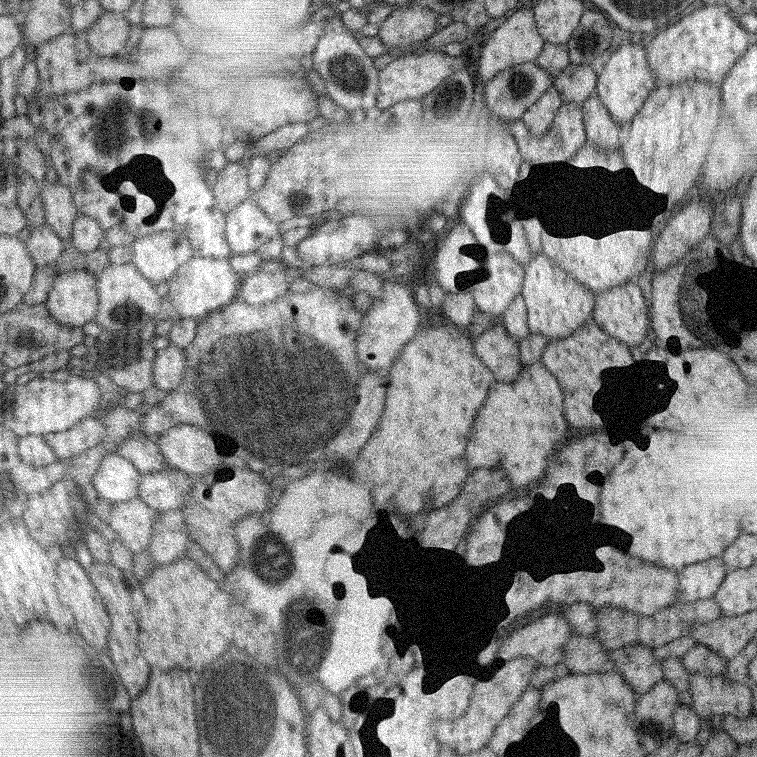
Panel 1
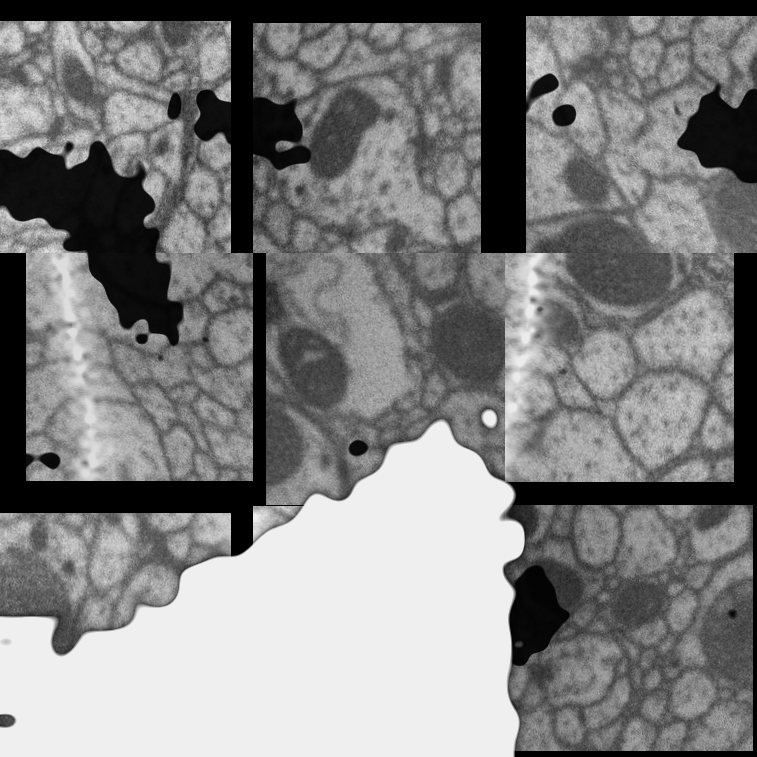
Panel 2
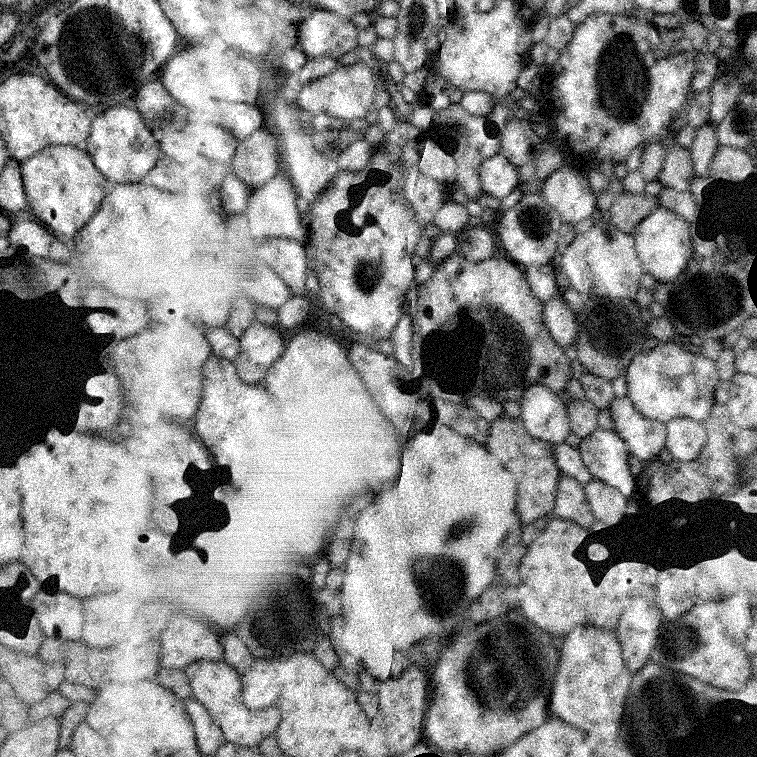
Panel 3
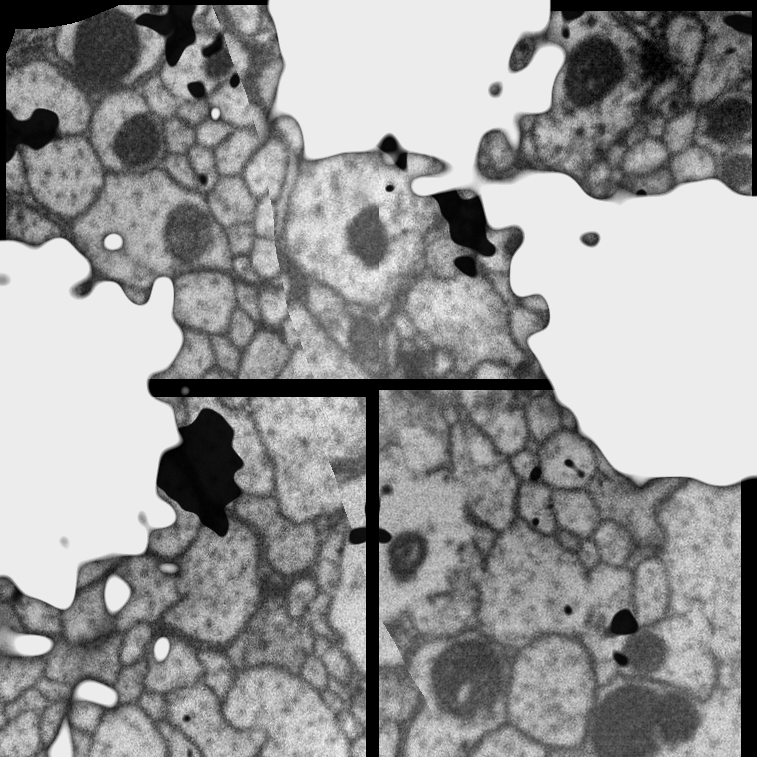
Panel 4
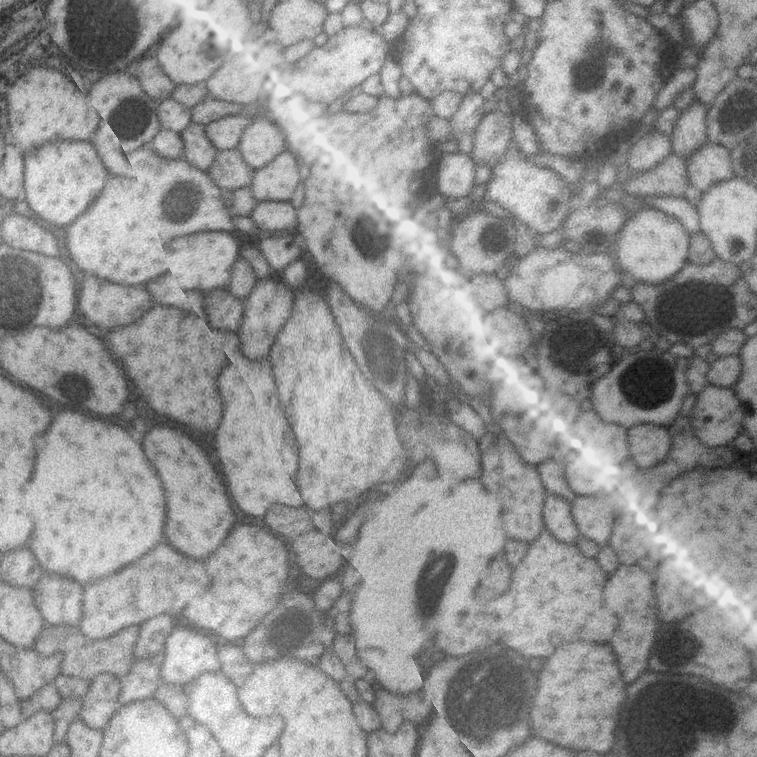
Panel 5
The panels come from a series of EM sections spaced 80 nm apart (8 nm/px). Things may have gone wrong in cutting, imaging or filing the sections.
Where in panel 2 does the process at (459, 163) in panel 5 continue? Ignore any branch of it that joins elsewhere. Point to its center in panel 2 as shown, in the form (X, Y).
(466, 220)

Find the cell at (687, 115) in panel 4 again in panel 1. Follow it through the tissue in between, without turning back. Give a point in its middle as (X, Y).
(45, 247)

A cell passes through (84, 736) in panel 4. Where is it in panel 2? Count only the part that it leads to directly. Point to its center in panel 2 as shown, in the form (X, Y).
(177, 445)

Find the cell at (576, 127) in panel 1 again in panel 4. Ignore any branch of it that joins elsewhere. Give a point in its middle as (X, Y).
(203, 158)

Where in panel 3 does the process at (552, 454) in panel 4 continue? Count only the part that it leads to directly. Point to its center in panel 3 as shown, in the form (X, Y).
(604, 454)

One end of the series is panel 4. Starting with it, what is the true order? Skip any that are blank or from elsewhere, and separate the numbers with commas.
4, 5, 3, 2, 1

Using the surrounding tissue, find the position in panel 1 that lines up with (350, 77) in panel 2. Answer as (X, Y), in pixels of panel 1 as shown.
(130, 70)

